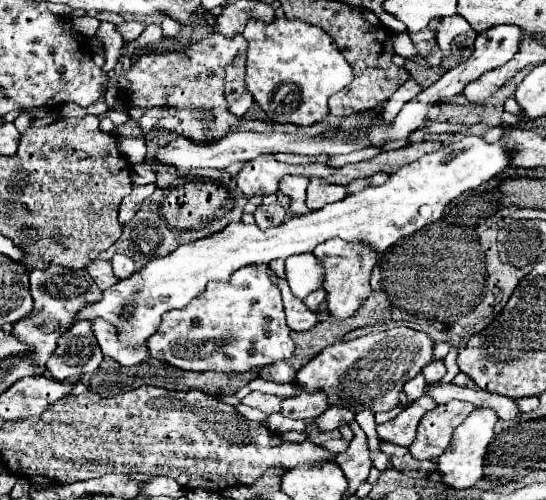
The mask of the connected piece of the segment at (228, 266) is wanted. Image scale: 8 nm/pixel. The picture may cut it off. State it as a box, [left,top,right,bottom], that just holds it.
[74,134,510,346]

